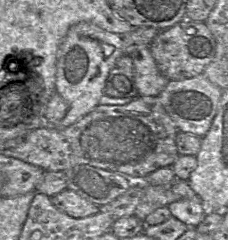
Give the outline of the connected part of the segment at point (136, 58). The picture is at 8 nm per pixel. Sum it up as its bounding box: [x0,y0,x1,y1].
[130,46,169,96]

